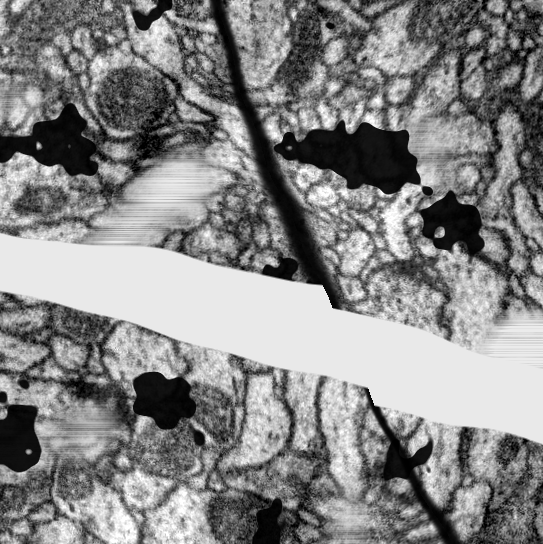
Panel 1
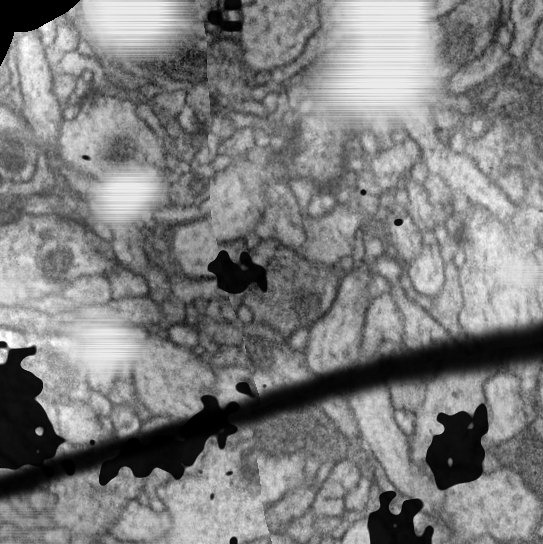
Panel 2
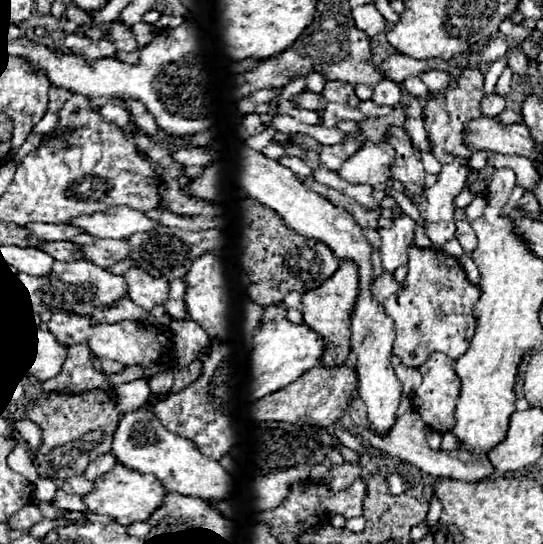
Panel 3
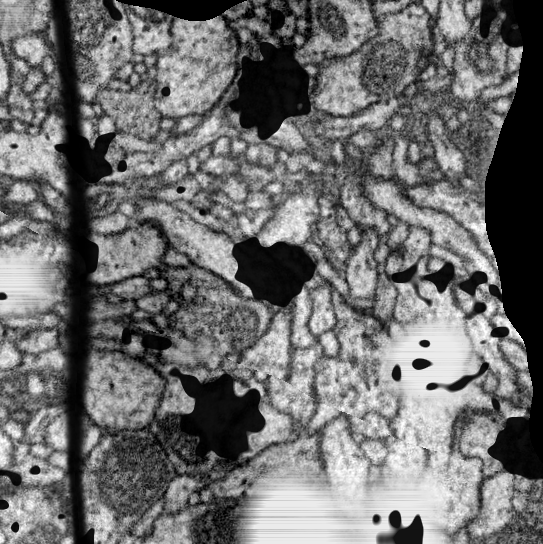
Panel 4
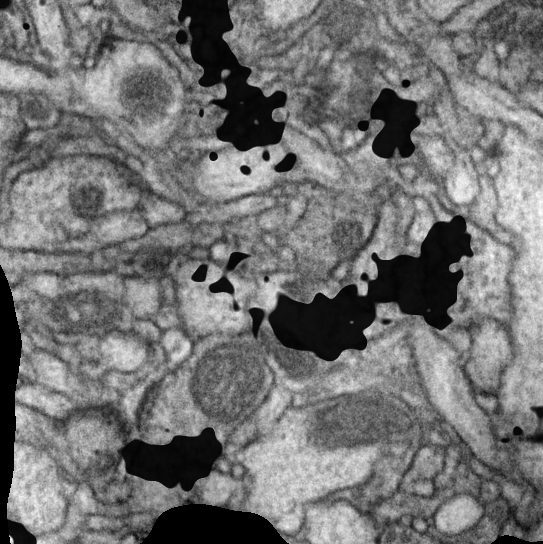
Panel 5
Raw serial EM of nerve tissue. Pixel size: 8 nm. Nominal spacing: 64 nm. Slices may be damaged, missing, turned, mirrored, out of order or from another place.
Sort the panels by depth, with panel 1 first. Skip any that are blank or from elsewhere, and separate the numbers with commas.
1, 3, 4, 5, 2

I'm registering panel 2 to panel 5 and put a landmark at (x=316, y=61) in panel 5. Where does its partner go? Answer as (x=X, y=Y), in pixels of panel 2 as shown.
(x=292, y=112)

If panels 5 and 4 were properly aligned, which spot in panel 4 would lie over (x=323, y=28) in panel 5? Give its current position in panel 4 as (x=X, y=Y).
(x=227, y=115)

